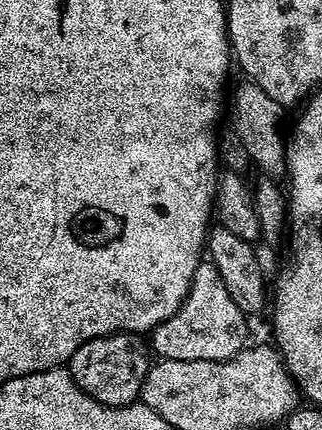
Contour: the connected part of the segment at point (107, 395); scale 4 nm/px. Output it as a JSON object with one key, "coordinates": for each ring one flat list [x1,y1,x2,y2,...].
{"coordinates":[[115,332,112,336,98,336,85,342,71,356,69,367,73,382,97,402,105,406,123,408,140,399,149,367,149,344,142,335,134,332]]}

